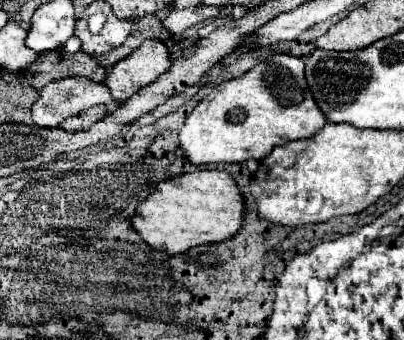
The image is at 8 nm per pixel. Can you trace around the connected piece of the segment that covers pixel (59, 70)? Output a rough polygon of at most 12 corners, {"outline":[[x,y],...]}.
{"outline":[[47,52],[25,70],[35,90],[83,76],[103,82],[107,70],[83,52]]}

